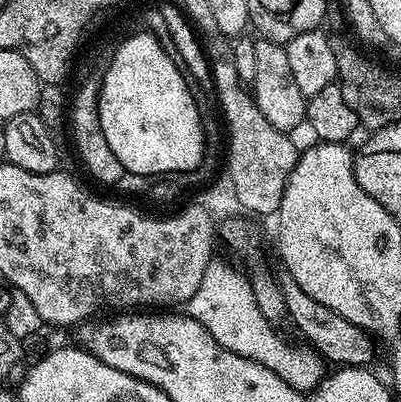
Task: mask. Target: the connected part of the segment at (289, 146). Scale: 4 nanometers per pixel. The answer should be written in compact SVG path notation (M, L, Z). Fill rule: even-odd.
M222 36L215 39L210 46L210 54L215 58L215 62L212 62L212 73L228 148L230 144L230 151L227 149L224 154L225 169L236 188L237 199L243 211L251 215L277 215L284 188L288 184L288 176L298 162L299 147L294 147L294 142L290 139L293 137L289 133L272 128L272 124L264 120L264 112L260 112L260 108L254 103L253 93L242 83L236 72L227 39Z

